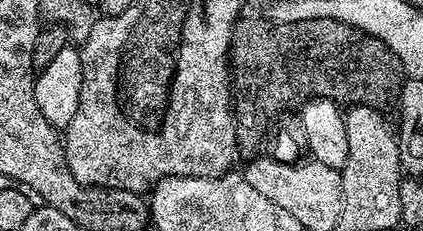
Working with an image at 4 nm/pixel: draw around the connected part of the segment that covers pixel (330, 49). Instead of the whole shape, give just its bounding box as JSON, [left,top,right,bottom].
[224,17,405,166]

